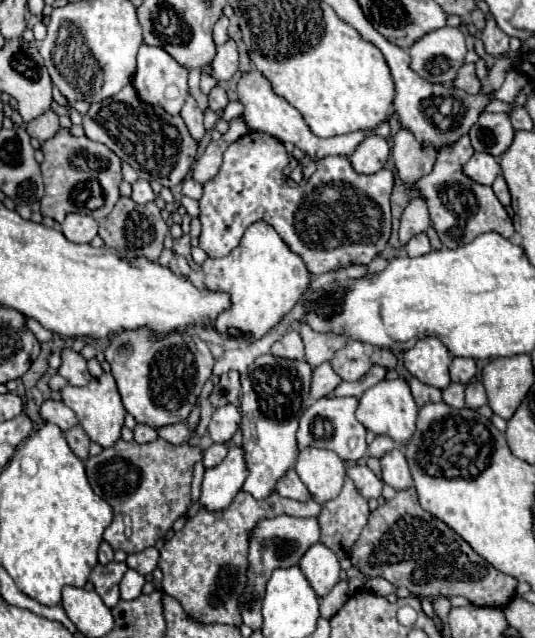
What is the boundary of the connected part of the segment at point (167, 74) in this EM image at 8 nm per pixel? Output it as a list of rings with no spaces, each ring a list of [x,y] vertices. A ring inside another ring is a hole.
[[[142,44],[138,50],[138,68],[134,74],[132,84],[136,86],[140,98],[150,104],[162,106],[170,114],[178,114],[182,108],[184,98],[188,96],[188,70],[180,66],[168,52],[158,46]]]

